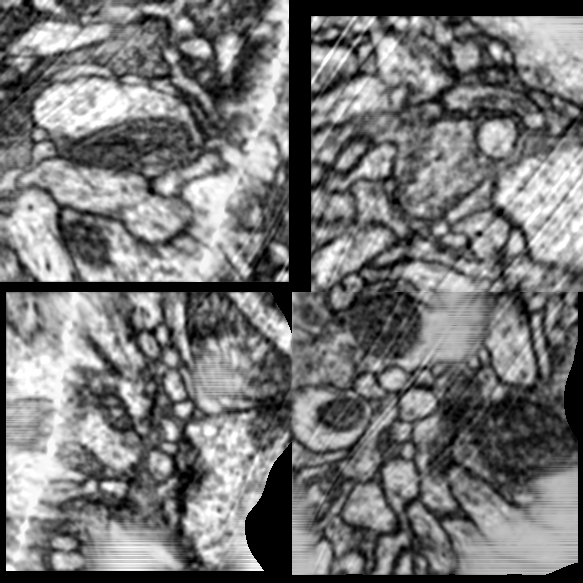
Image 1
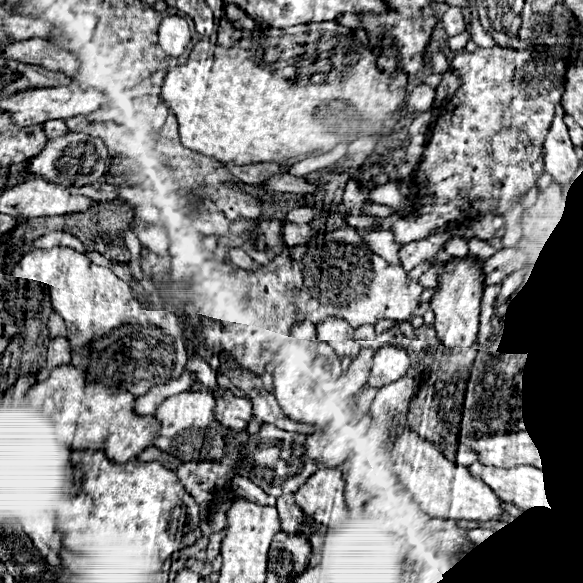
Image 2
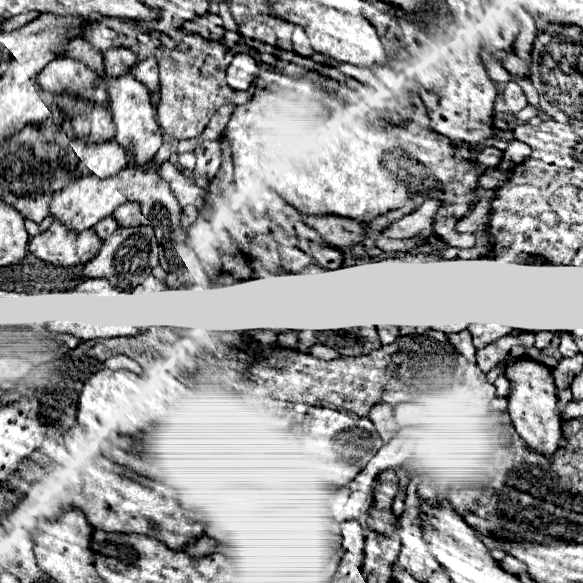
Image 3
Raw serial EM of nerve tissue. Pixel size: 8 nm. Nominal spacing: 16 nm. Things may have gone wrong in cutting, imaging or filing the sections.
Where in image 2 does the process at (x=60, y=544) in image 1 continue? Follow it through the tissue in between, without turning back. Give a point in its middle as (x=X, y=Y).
(x=303, y=214)

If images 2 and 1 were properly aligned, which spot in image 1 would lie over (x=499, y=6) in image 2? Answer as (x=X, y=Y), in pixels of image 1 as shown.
(x=216, y=365)

